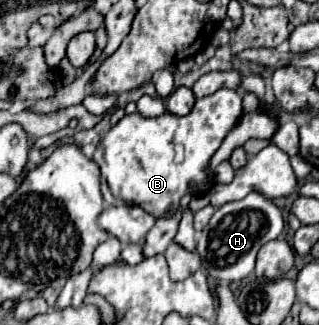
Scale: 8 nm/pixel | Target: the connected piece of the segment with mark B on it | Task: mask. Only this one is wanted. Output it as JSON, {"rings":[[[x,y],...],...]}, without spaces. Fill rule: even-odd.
{"rings":[[[218,89],[214,95],[198,99],[194,111],[184,117],[174,113],[160,117],[142,117],[140,113],[124,115],[96,147],[94,161],[100,165],[114,197],[130,205],[140,205],[154,217],[162,217],[170,205],[178,205],[184,193],[210,189],[212,173],[208,171],[208,161],[238,123],[240,115],[242,97],[234,89]],[[178,141],[184,149],[174,153]]]}

